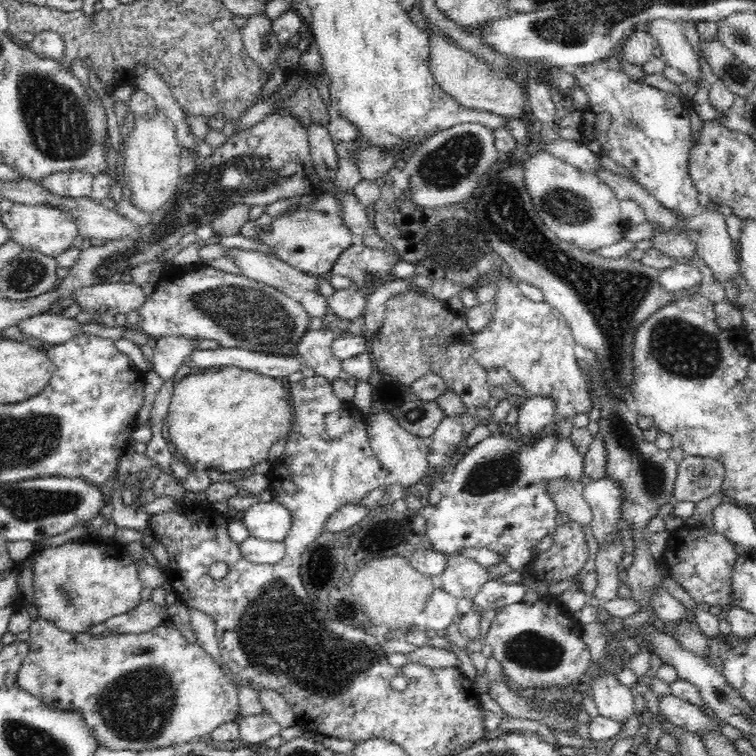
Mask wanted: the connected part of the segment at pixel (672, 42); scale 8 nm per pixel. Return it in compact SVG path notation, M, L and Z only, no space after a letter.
M664 18L651 20L648 25L648 34L660 46L661 56L667 64L677 68L687 76L688 81L691 80L697 85L701 75L698 55L682 32L681 23L675 23Z

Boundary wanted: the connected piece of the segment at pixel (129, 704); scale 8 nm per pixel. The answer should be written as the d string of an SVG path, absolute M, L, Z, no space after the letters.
M36 619L29 628L30 637L27 640L29 651L22 661L17 672L17 683L22 690L33 694L44 701L48 706L63 711L76 711L82 715L82 720L98 741L99 746L110 750L132 750L142 752L143 750L156 750L162 747L182 746L190 742L192 738L202 737L204 734L211 734L212 730L218 728L225 722L232 722L239 711L238 691L232 682L220 671L218 663L197 643L190 642L178 627L170 620L164 621L160 626L146 631L142 634L118 634L112 633L109 636L92 635L89 633L69 633L44 619Z

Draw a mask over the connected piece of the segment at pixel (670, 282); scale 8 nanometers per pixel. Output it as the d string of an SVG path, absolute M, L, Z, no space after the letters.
M676 263L658 273L658 282L664 287L664 291L675 294L684 294L688 289L700 285L702 273L698 267L684 263Z

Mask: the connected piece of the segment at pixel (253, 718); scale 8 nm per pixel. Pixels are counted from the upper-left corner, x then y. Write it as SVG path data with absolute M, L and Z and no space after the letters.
M270 713L248 715L242 717L238 723L239 739L251 747L264 743L283 729L283 726L277 723Z

